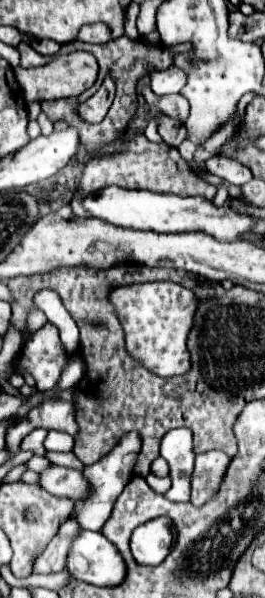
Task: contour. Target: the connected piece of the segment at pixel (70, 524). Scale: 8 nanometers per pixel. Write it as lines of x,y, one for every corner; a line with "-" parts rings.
68,519
60,527
56,537
48,543
44,553
36,559
32,573
60,573
60,571
64,571
66,553
70,549
70,541
74,541
74,533
78,533
78,525
74,525
74,521

